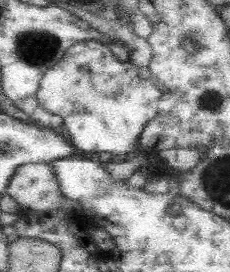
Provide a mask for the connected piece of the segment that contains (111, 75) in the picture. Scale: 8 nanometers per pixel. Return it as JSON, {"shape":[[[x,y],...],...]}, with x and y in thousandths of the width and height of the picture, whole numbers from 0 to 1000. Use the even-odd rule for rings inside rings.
{"shape":[[[378,147],[304,165],[274,210],[187,268],[157,335],[170,393],[265,434],[291,482],[300,526],[326,555],[474,563],[487,592],[535,592],[596,559],[604,489],[687,415],[683,371],[700,335],[648,290],[600,279],[596,243],[561,224],[517,224],[465,169],[426,151]]]}

